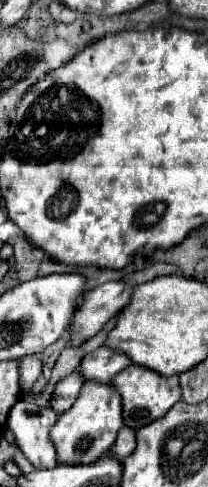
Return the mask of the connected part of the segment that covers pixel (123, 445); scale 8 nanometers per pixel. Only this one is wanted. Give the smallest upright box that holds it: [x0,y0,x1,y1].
[110,427,136,461]

